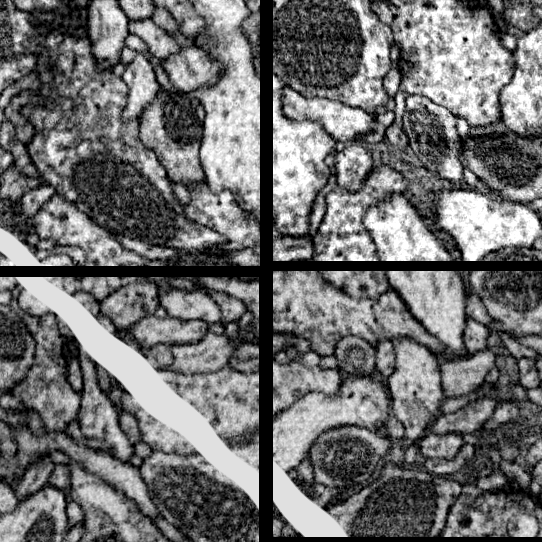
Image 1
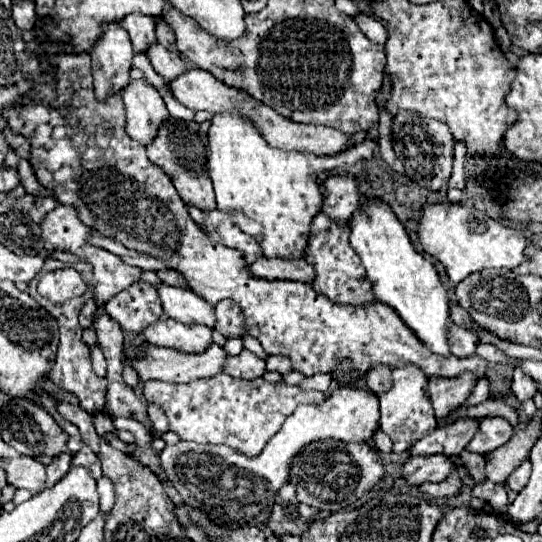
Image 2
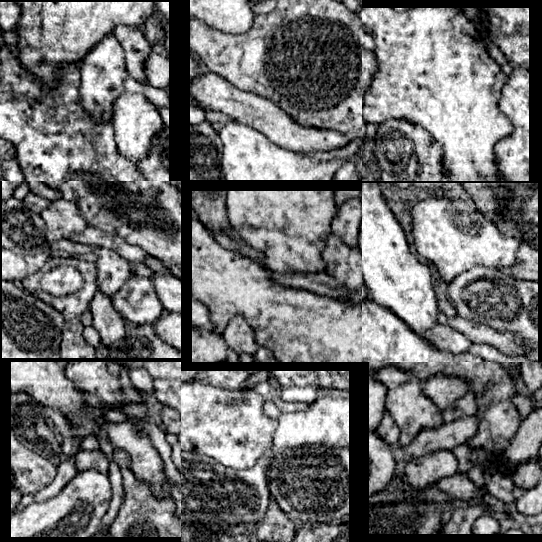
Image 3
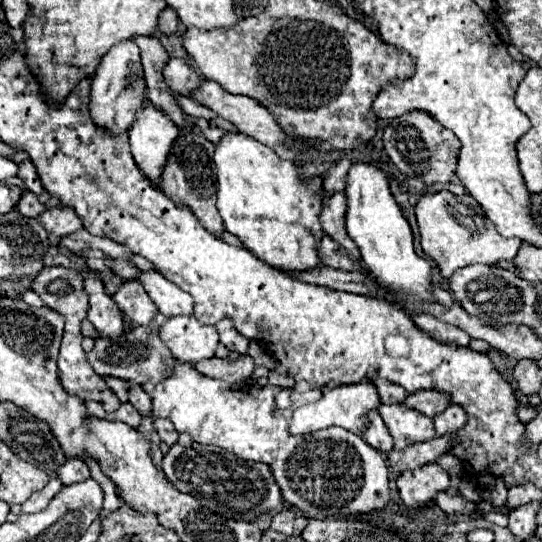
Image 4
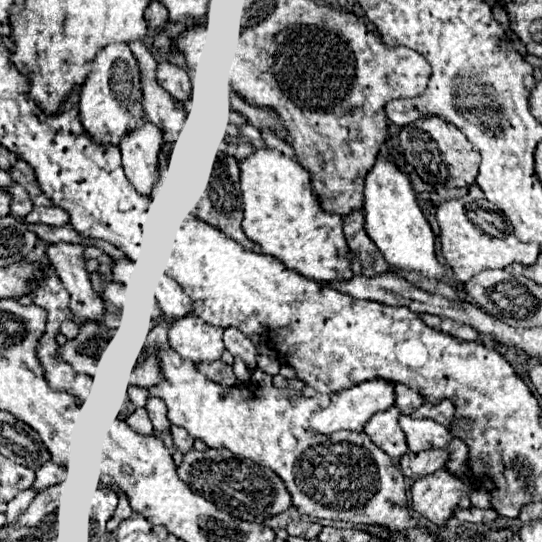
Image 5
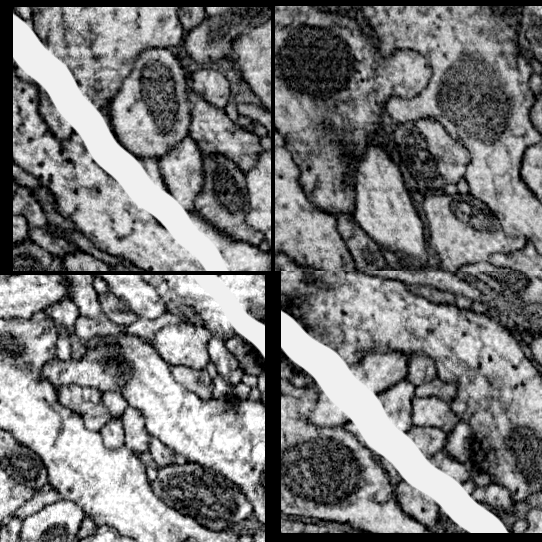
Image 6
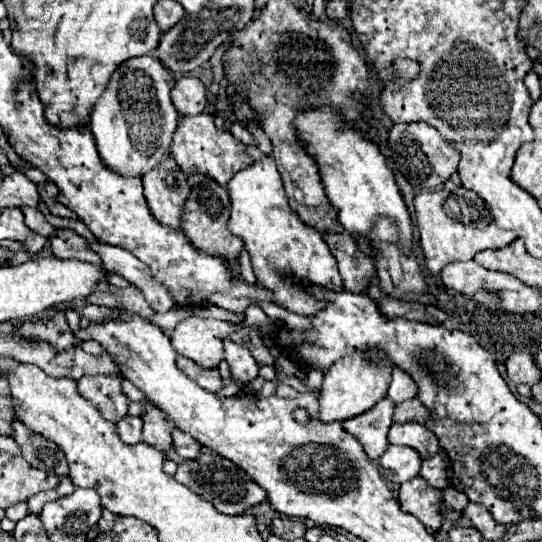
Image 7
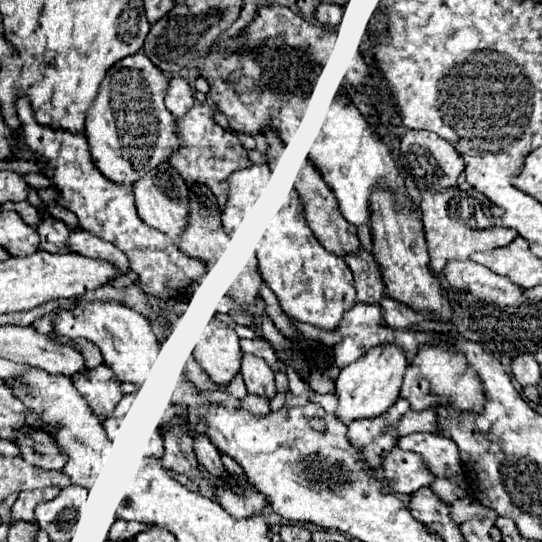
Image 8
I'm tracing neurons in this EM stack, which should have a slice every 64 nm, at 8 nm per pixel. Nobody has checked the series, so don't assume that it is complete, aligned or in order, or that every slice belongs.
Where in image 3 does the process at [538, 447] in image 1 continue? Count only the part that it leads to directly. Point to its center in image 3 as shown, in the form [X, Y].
[527, 476]

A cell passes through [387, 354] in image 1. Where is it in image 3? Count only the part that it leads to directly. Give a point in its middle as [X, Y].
[391, 376]

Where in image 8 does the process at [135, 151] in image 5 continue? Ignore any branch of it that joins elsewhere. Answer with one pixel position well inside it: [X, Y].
[161, 198]

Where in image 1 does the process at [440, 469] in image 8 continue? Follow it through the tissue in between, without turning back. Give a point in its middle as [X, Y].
[415, 388]

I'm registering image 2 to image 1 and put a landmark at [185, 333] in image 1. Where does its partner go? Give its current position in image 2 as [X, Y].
[187, 338]

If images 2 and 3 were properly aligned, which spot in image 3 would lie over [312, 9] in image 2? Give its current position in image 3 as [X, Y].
[321, 8]

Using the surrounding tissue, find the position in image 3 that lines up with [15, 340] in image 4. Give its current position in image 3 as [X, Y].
[17, 336]

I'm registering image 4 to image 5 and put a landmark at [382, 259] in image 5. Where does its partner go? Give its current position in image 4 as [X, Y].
[362, 253]

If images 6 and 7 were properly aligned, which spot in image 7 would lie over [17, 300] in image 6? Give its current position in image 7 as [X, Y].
[29, 291]

